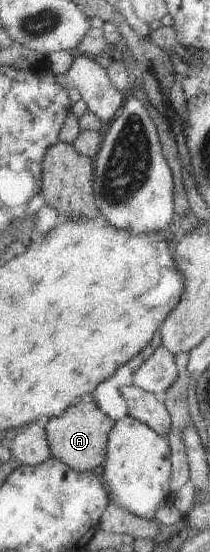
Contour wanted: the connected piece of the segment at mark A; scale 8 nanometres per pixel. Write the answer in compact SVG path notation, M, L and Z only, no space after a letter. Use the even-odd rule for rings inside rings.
M85 399L70 406L59 418L49 418L43 422L47 433L49 446L54 457L65 461L76 471L94 471L100 467L109 449L109 435L112 433L116 421L112 416L102 413L100 407L92 399Z

